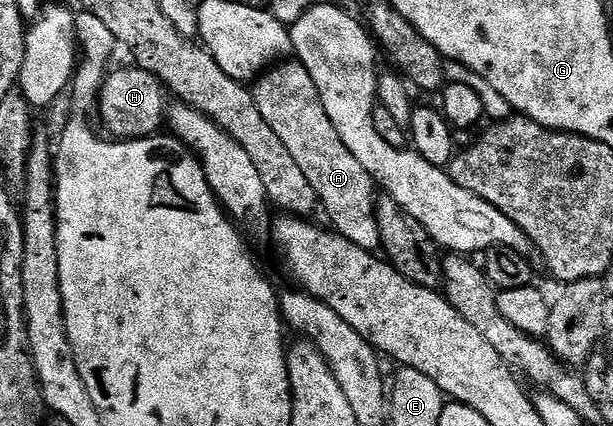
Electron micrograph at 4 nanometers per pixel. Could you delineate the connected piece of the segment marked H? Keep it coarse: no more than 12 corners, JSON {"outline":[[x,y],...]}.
{"outline":[[134,64],[104,77],[98,125],[111,140],[158,135],[169,94]]}

